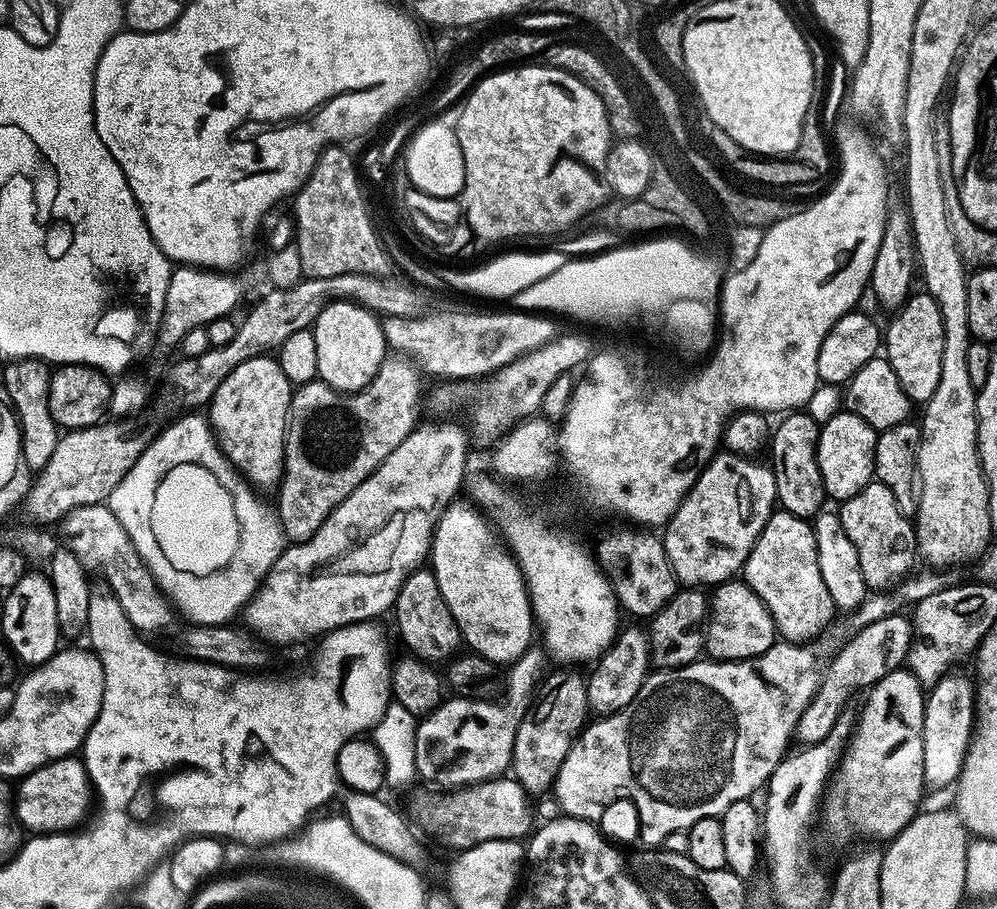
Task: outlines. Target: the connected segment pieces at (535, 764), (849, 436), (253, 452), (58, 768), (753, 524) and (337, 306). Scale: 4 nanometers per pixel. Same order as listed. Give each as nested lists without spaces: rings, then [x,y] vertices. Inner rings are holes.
[[[560,666],[556,676],[549,678],[548,685],[540,692],[540,701],[529,707],[516,731],[510,772],[529,794],[544,792],[547,788],[549,791],[555,785],[558,770],[572,743],[589,723],[588,682],[583,671],[575,672],[572,668],[575,667]]]
[[[841,410],[830,418],[830,422],[820,425],[818,438],[818,470],[822,474],[824,495],[829,501],[843,502],[854,498],[858,490],[865,488],[876,475],[876,438],[878,433],[858,414]]]
[[[265,354],[235,366],[212,396],[210,423],[220,448],[237,472],[253,485],[279,485],[284,474],[284,432],[293,391],[294,385],[282,374],[279,359]]]
[[[83,759],[55,760],[34,770],[17,784],[20,785],[14,788],[14,811],[21,829],[28,831],[29,828],[32,834],[67,832],[85,819],[88,796],[90,800],[90,781]]]
[[[727,450],[717,451],[716,455],[703,465],[692,488],[684,495],[675,514],[669,518],[662,532],[666,558],[670,562],[677,581],[684,586],[719,586],[735,577],[748,561],[750,550],[762,534],[766,522],[777,507],[776,483],[771,467],[759,464],[756,458]]]
[[[331,301],[316,314],[312,333],[318,346],[318,377],[339,392],[357,392],[365,388],[386,359],[381,321],[376,313],[353,301]]]

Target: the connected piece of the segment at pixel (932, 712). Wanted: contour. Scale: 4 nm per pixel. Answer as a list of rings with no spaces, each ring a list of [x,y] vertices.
[[[958,672],[949,673],[931,687],[924,703],[923,770],[929,789],[951,789],[960,775],[975,723],[975,685]]]

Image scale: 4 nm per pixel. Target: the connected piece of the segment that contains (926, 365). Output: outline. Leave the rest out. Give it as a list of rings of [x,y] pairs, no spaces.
[[[920,290],[909,295],[900,305],[896,316],[889,322],[882,336],[882,348],[886,358],[898,374],[898,382],[913,402],[927,402],[938,390],[938,378],[942,378],[942,346],[944,345],[944,327],[938,302],[927,291]]]

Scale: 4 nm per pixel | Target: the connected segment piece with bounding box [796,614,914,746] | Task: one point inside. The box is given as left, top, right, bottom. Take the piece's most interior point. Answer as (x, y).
(880, 647)

